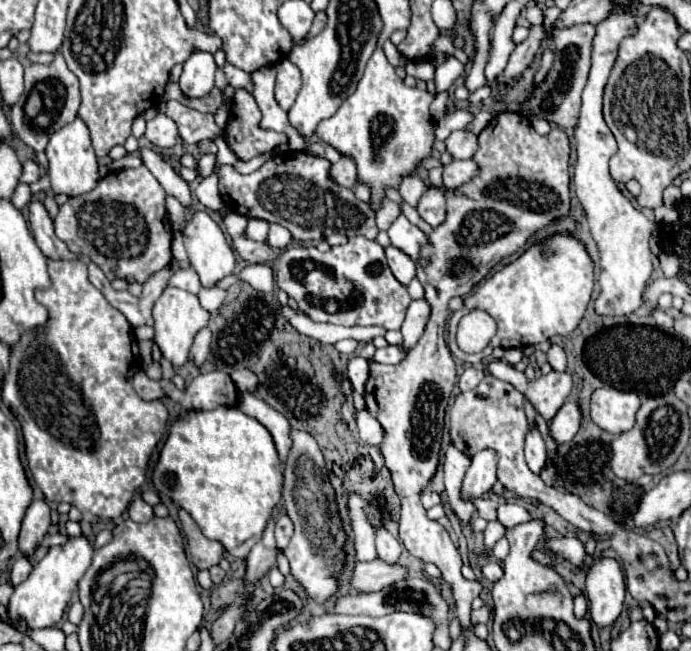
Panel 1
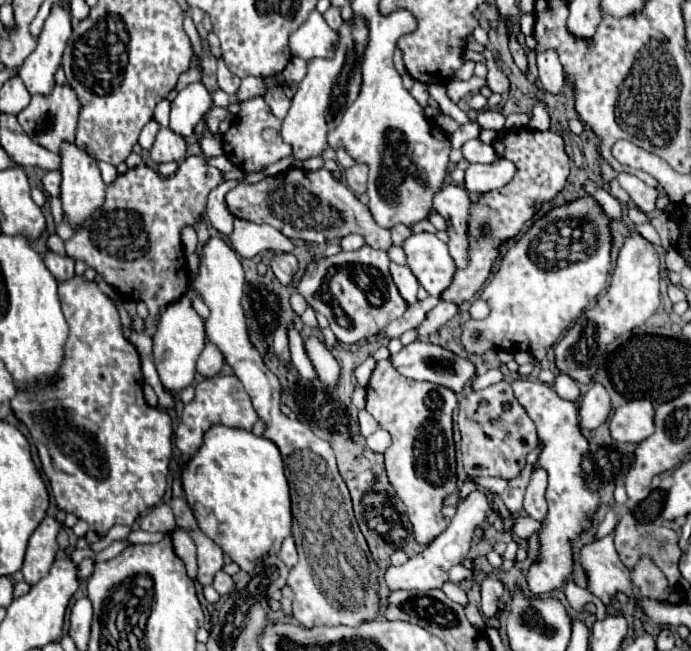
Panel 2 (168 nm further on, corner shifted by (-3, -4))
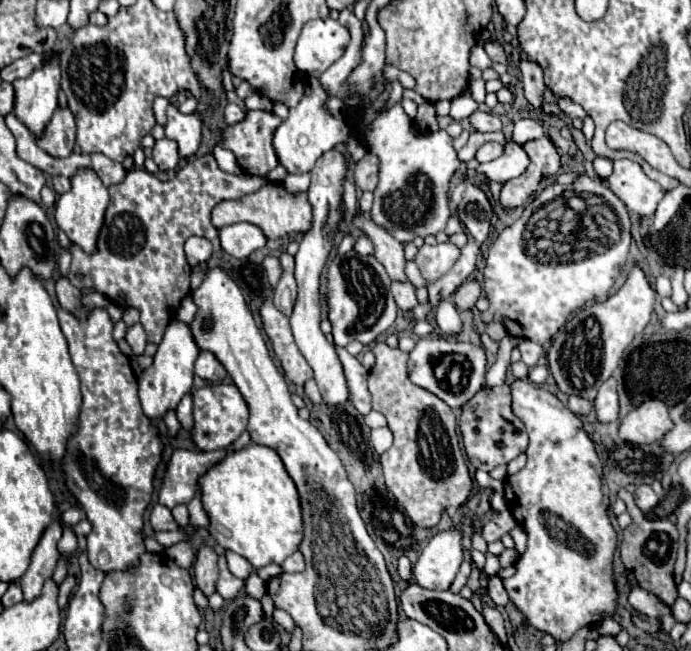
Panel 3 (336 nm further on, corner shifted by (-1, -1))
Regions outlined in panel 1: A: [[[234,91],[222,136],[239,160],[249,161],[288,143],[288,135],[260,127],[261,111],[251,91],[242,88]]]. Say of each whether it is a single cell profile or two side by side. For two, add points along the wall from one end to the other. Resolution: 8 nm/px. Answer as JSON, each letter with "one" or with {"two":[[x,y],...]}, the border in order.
{"A":"one"}

